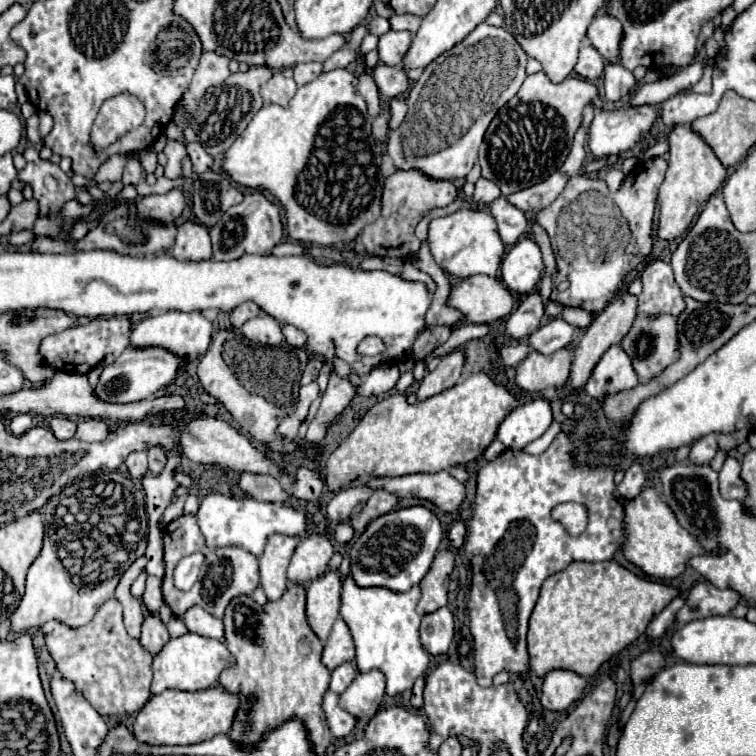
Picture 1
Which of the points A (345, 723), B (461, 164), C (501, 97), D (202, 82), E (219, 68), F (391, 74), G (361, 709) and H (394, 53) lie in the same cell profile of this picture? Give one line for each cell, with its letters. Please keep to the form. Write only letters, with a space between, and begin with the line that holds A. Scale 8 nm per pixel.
A
B C
D E
F
G
H

